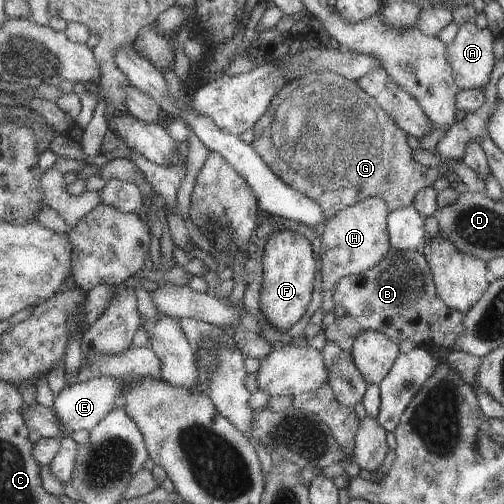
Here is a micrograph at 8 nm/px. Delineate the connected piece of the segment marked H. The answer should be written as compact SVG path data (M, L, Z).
M372 196L343 208L336 216L326 220L320 229L322 302L324 313L335 311L334 286L346 275L358 275L375 267L391 251L390 233L387 230L387 216L390 208L380 196Z

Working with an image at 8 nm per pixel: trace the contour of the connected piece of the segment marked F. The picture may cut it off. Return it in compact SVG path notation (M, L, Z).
M276 230L270 233L264 245L263 282L260 291L260 308L264 311L263 319L274 328L288 330L304 316L306 307L312 298L316 258L310 240L304 235L290 230Z

